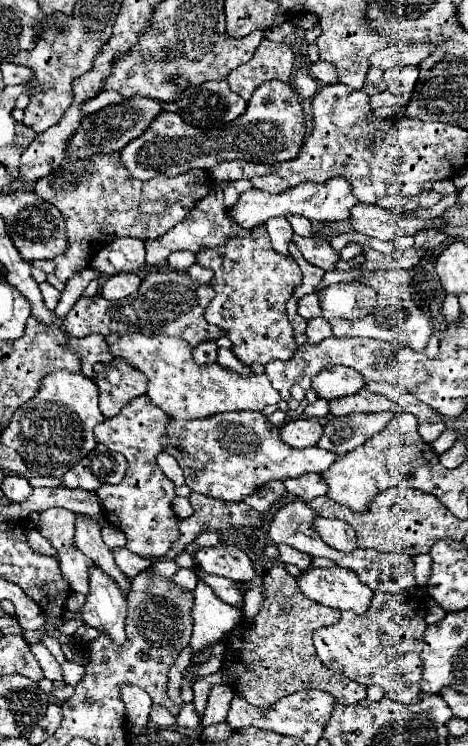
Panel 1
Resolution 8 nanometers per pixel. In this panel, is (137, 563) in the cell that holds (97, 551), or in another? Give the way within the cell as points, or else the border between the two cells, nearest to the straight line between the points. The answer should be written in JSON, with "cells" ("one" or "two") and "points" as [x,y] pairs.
{"cells":"two","points":[[112,550],[112,555],[114,556],[115,562],[118,564],[118,567],[120,567],[120,569],[131,580]]}

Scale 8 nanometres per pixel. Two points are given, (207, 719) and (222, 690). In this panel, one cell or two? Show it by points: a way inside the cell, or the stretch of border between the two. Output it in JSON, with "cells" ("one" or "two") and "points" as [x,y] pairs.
{"cells":"one","points":[[212,703]]}

